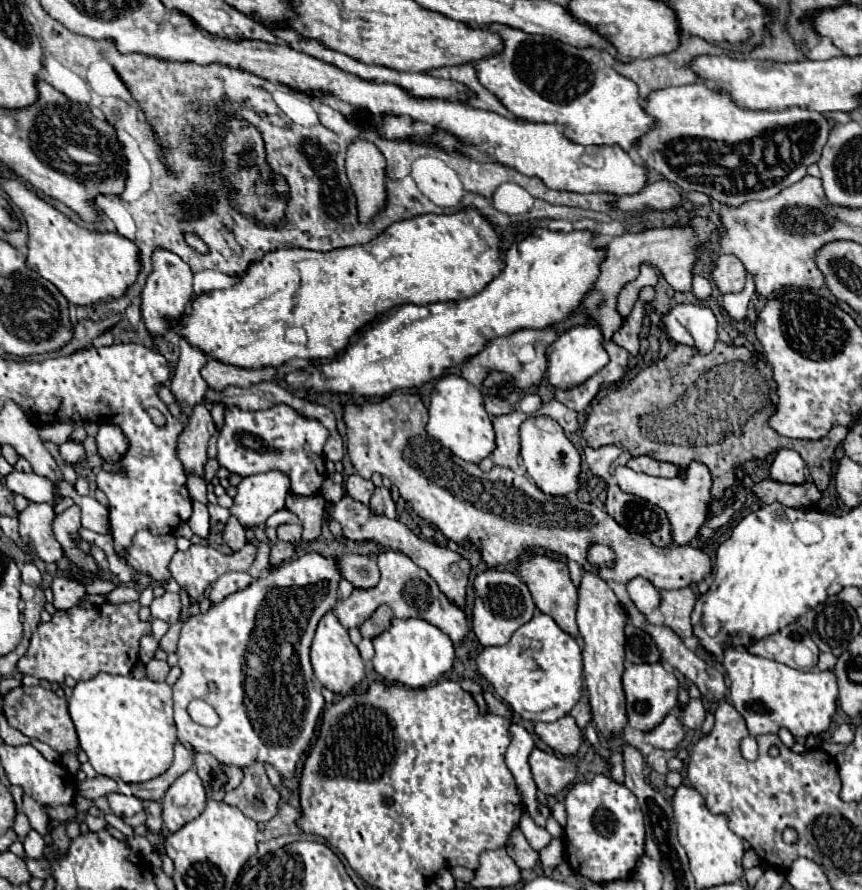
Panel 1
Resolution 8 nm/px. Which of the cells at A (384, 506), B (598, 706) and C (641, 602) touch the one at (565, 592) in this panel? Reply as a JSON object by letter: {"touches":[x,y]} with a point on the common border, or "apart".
{"A":"apart","B":{"touches":[575,615]},"C":"apart"}

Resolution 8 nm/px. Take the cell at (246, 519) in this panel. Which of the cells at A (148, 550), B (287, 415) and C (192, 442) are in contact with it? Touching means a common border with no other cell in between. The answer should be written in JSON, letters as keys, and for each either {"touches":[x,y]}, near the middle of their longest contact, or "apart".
{"A":"apart","B":{"touches":[269,470]},"C":"apart"}

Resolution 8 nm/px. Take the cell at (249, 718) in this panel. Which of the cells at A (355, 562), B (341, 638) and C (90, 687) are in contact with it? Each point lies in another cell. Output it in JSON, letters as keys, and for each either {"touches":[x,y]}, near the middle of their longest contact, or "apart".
{"A":{"touches":[337,567]},"B":{"touches":[310,647]},"C":{"touches":[173,714]}}

